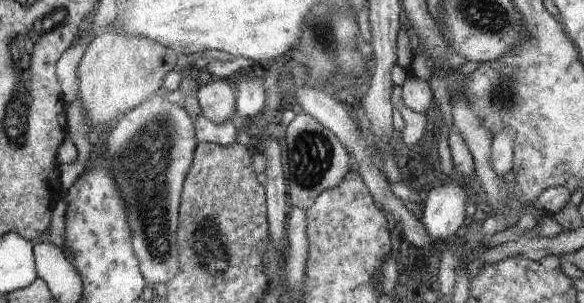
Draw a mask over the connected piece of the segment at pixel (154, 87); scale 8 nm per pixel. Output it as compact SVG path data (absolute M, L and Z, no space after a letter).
M109 24L104 30L99 32L89 43L85 53L81 58L81 63L77 67L77 81L79 81L79 97L83 101L85 109L85 119L87 123L94 127L96 124L114 124L124 113L141 105L153 94L162 91L163 77L177 65L177 53L157 41L147 39L147 37L129 37L127 33L121 33L119 29L111 27Z

